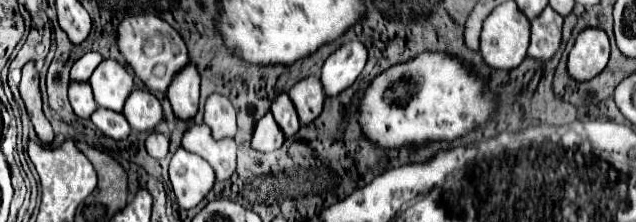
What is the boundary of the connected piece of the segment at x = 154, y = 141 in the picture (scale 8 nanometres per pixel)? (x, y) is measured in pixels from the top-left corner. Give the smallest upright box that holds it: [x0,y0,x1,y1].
[145,132,169,158]

